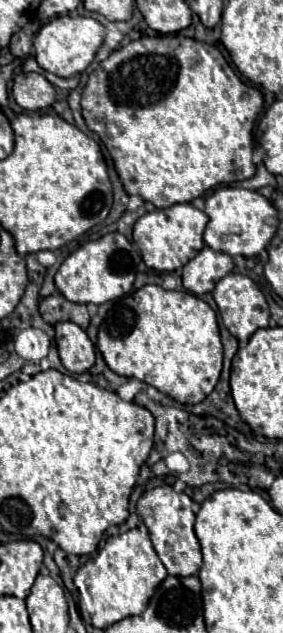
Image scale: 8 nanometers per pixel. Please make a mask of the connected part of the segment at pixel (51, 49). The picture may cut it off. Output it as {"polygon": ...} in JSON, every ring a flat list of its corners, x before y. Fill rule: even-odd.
{"polygon":[[56,16,48,24,40,28,40,32,34,38,34,58,38,60,40,68,60,76,70,78,74,74,84,72,90,62,94,60,98,48,104,42,104,26,96,22,94,18,86,16]]}

